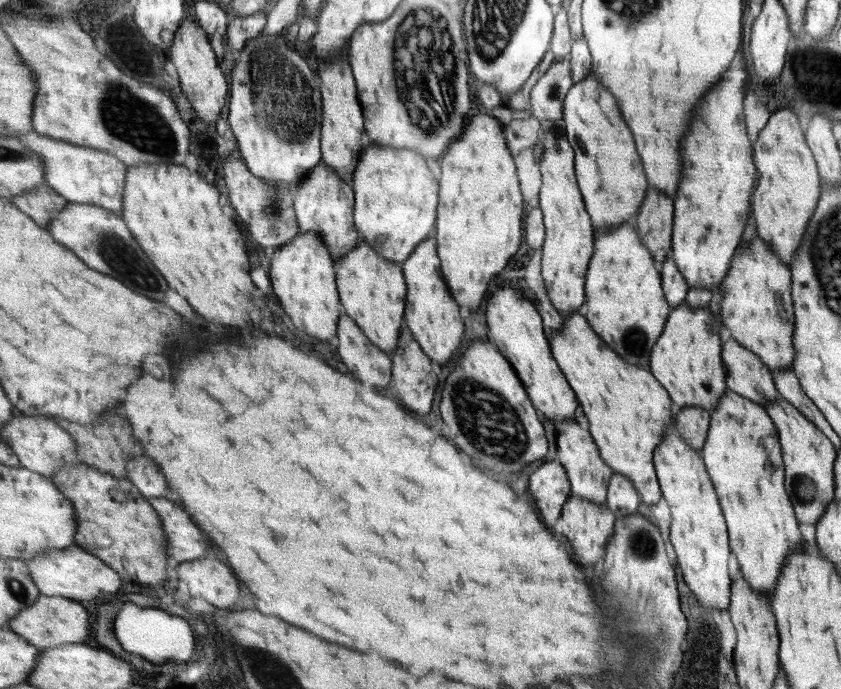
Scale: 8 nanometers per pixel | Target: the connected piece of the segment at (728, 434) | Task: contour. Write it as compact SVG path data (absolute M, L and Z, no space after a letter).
M727 389L711 411L707 439L700 451L725 516L729 545L737 558L740 572L754 592L770 598L782 567L786 564L786 557L806 543L798 529L799 522L786 492L785 466L777 428L764 406Z

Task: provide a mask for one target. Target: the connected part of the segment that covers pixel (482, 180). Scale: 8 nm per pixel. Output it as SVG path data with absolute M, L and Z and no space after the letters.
M480 114L470 120L462 136L454 140L442 158L442 178L440 178L440 204L436 220L438 256L441 273L451 295L460 306L476 310L490 286L490 280L504 270L508 260L516 254L522 244L522 200L519 178L516 176L514 157L510 154L503 125L496 118Z

